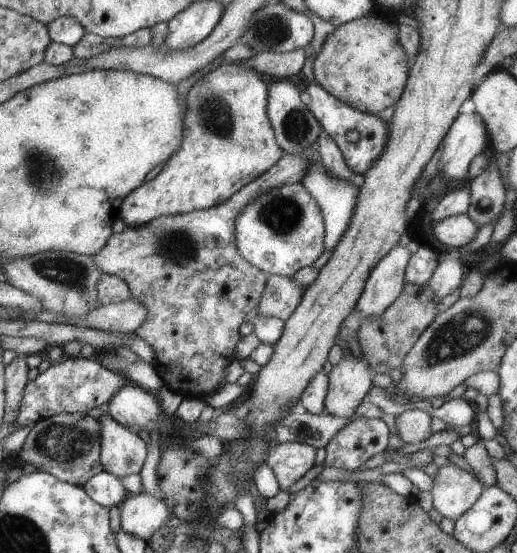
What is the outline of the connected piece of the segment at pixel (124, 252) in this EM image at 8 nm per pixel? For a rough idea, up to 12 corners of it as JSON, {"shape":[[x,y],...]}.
{"shape":[[284,153],[219,204],[111,233],[91,257],[147,310],[162,384],[213,394],[268,274],[233,240]]}

